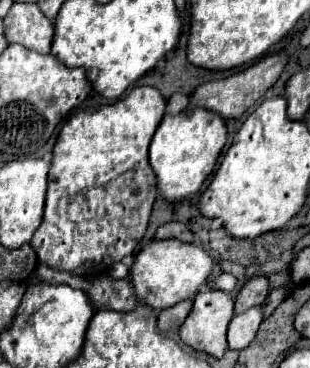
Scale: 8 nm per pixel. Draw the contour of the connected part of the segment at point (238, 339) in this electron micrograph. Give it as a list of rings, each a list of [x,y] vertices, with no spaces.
[[[251,307],[239,315],[235,315],[229,323],[229,333],[227,333],[227,341],[229,341],[229,349],[245,349],[257,335],[259,325],[263,321],[263,307]]]

